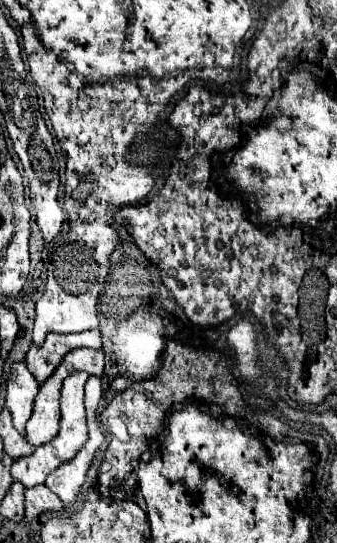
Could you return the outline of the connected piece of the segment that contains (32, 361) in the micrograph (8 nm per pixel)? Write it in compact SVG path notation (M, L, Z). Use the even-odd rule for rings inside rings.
M97 329L85 331L85 333L75 333L75 335L55 335L49 333L43 345L31 345L27 351L27 367L35 375L37 383L43 383L55 367L61 363L63 355L69 353L71 349L77 347L91 347L91 349L101 349L101 335Z

